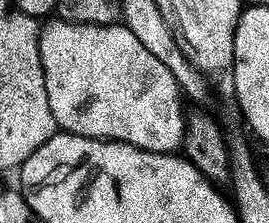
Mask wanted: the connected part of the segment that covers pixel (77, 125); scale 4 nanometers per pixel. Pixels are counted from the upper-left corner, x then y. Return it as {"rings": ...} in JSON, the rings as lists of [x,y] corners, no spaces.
{"rings":[[[58,16],[52,17],[39,27],[39,59],[45,76],[45,92],[49,92],[49,112],[53,112],[53,120],[60,131],[133,144],[142,150],[162,154],[178,151],[182,147],[184,95],[177,80],[173,80],[173,72],[169,72],[157,56],[152,56],[142,46],[141,40],[129,32],[129,28],[122,24],[73,24]]]}

